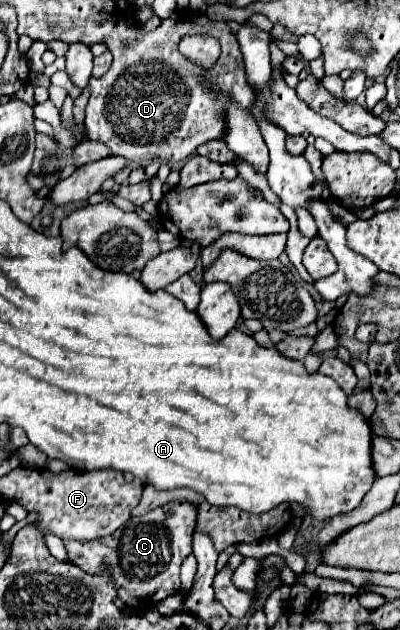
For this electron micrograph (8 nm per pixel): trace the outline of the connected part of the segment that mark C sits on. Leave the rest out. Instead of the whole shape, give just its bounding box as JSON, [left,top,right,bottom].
[64,500,196,608]

